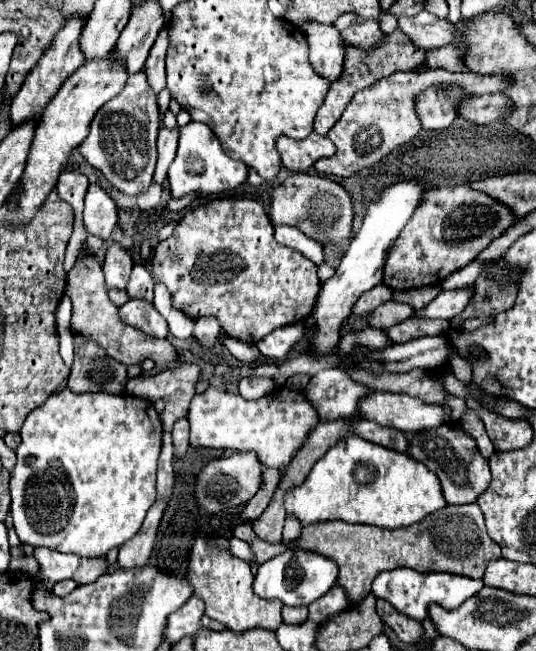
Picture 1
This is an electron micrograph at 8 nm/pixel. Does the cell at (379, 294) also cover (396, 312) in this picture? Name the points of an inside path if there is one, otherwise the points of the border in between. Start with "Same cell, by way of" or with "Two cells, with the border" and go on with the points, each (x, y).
Two cells, with the border (366, 317), (366, 315), (369, 315), (375, 308), (378, 308), (381, 304), (384, 304), (385, 302), (389, 303), (392, 299)

